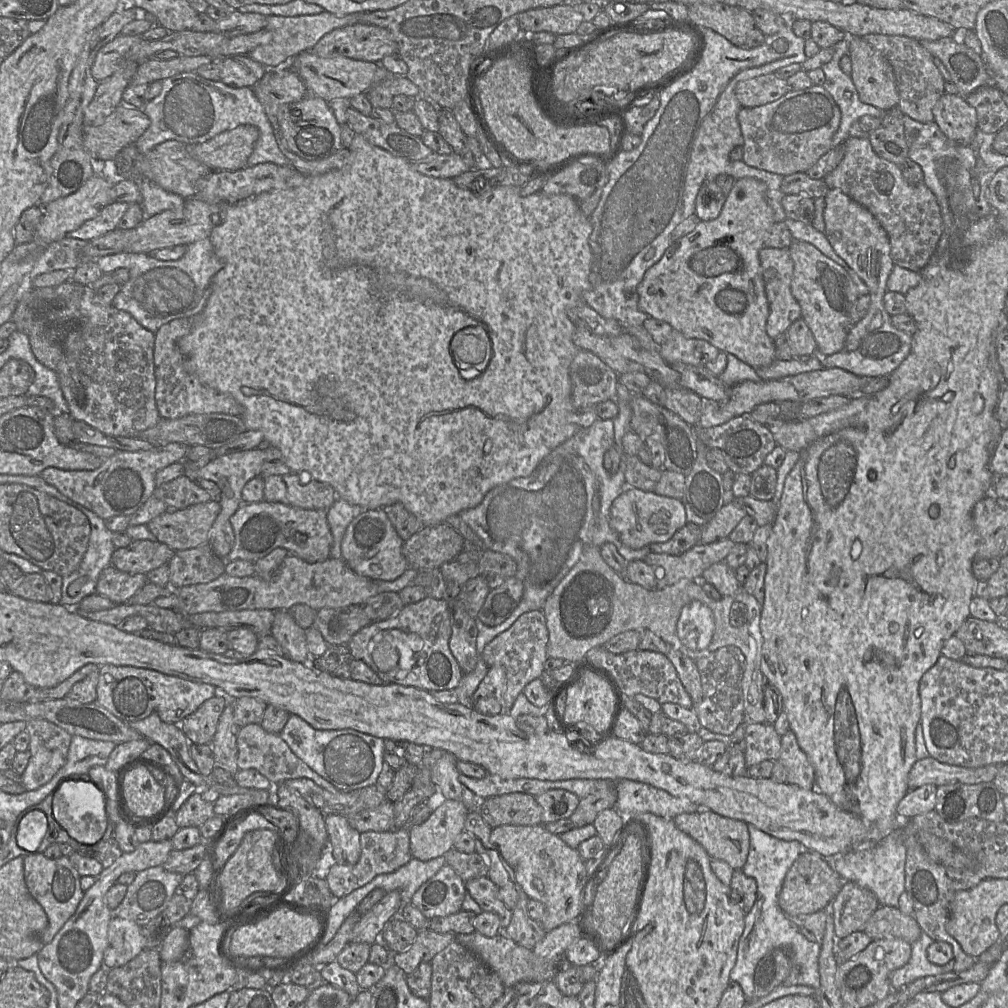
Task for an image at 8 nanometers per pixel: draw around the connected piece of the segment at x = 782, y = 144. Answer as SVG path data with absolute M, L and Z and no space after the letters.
M812 85L803 90L789 91L778 100L754 108L741 108L738 115L743 135L743 159L748 166L782 176L807 172L821 156L832 148L832 138L841 122L841 111L823 86Z

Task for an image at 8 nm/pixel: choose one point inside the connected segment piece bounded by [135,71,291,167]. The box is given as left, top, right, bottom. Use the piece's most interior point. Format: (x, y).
(191, 109)

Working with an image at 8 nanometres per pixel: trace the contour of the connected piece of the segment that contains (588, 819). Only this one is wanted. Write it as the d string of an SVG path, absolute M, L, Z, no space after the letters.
M614 788L599 790L580 799L579 804L569 820L575 828L593 824L597 815L609 808L614 808L617 794Z

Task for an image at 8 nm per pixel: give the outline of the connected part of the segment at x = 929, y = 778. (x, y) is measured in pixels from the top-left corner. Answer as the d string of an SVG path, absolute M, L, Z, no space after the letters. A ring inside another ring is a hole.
M928 756L917 759L908 776L909 790L918 788L924 784L936 786L962 783L977 784L993 781L1000 765L992 764L977 768L968 768L958 765L942 763Z

